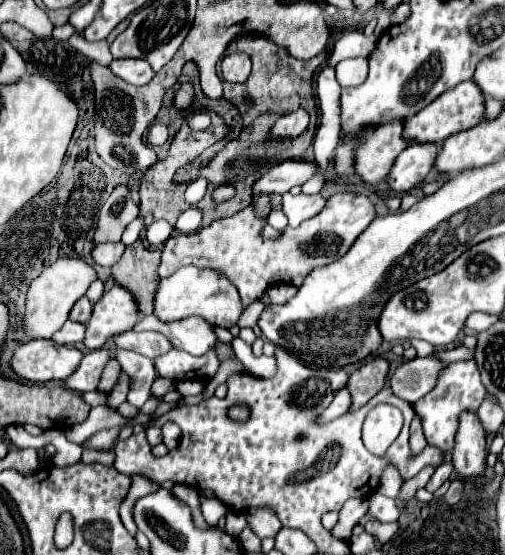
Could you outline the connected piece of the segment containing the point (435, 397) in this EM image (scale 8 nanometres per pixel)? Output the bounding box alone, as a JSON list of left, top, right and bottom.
[414,359,486,451]

